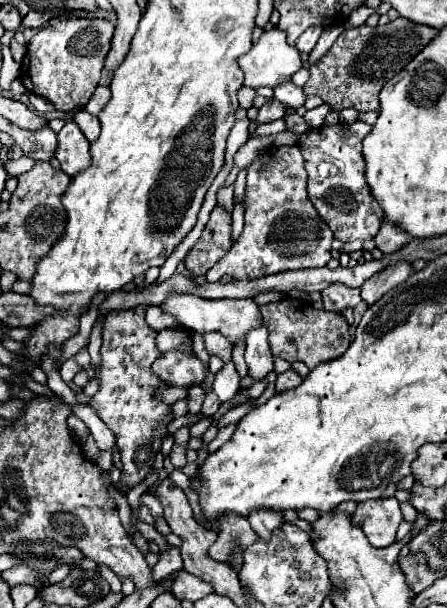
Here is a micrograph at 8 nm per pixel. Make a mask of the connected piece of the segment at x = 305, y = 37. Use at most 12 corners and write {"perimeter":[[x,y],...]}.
{"perimeter":[[319,26],[307,28],[297,38],[297,48],[309,54],[319,36]]}

